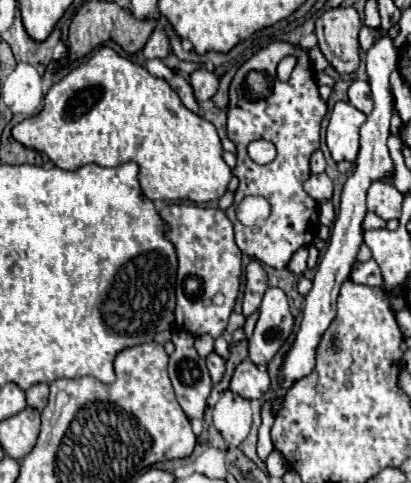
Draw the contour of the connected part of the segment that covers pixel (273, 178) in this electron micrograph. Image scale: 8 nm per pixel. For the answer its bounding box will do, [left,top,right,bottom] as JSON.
[226,42,328,268]

